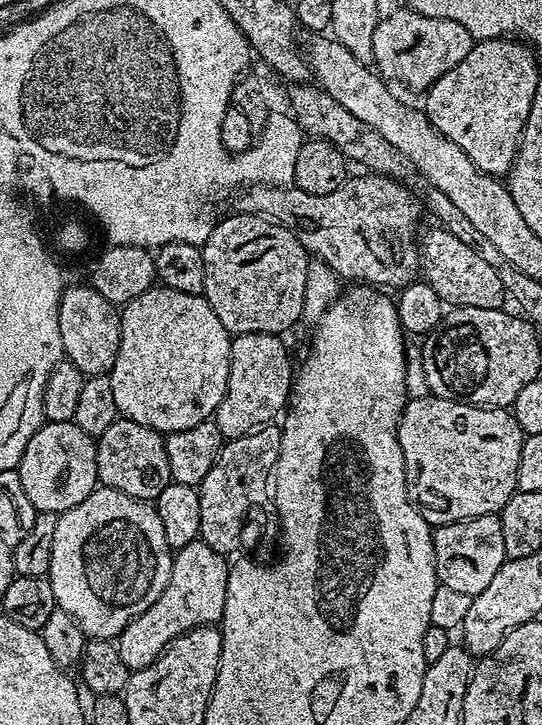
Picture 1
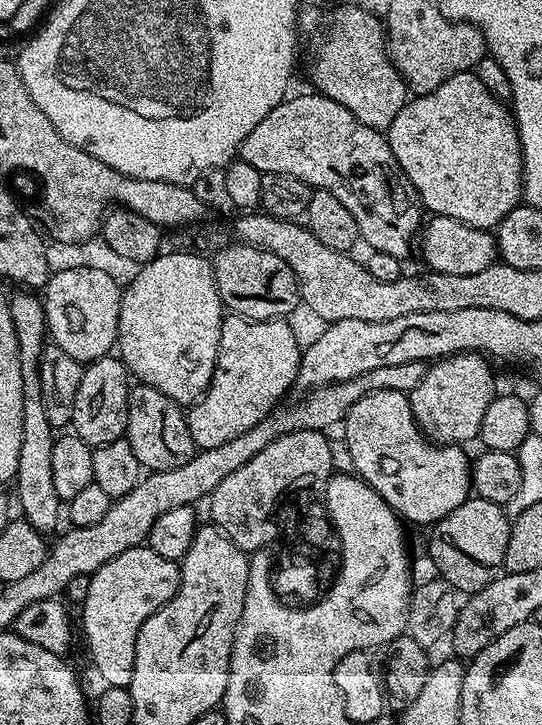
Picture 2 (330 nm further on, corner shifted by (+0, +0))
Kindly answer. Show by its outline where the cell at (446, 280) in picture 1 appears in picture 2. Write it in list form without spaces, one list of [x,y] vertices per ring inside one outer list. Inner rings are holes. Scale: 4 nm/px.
[[[308,90],[305,96],[289,95],[240,144],[239,159],[250,162],[261,174],[273,172],[286,174],[306,182],[312,189],[324,188],[350,214],[354,214],[354,222],[358,222],[360,240],[369,244],[372,252],[394,254],[401,262],[407,261],[407,256],[414,252],[414,245],[418,240],[418,233],[422,228],[422,205],[420,195],[414,190],[410,178],[398,166],[398,158],[388,145],[387,135],[381,129],[366,126],[366,122],[358,122],[346,106],[338,106],[329,96],[322,96],[315,91]]]

